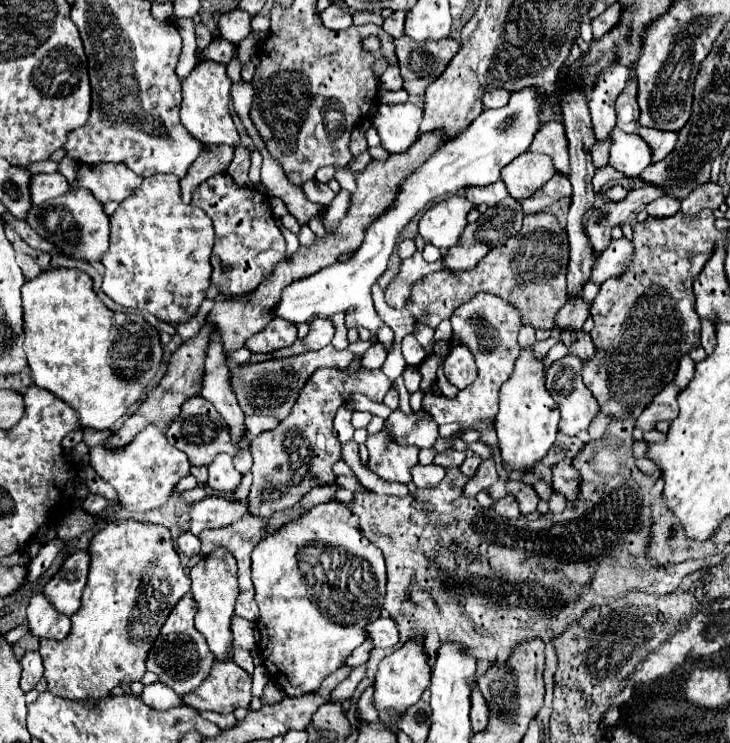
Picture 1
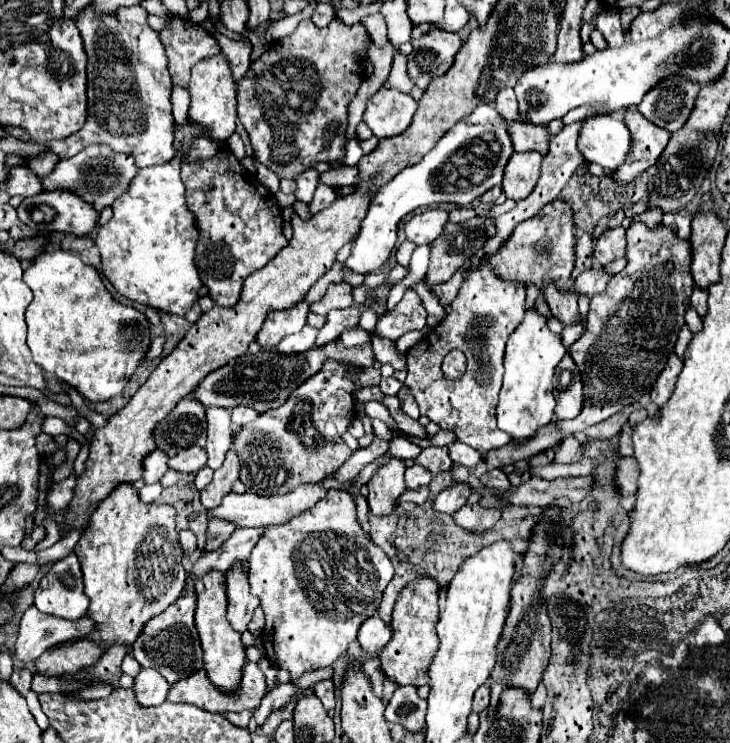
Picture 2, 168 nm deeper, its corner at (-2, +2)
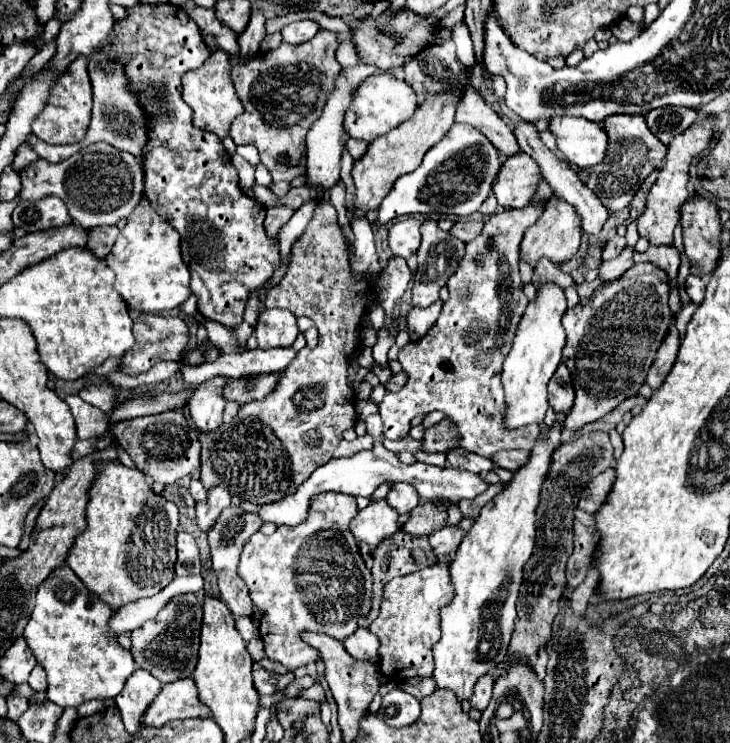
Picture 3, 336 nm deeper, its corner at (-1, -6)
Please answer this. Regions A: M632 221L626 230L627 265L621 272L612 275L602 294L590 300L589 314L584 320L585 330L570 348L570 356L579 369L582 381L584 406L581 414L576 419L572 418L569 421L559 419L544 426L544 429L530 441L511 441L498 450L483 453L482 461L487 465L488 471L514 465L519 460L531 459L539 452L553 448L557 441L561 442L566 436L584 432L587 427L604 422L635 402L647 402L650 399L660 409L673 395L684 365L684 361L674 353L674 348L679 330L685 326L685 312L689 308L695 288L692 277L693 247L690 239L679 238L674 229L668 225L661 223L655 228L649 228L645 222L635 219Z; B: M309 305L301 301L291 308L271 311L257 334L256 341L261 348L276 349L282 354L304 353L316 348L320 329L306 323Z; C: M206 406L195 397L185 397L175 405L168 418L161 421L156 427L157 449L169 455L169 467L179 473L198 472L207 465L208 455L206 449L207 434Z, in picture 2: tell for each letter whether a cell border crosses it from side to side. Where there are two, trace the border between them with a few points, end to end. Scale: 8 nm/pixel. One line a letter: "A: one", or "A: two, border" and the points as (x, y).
A: two, border (673, 352), (667, 358), (667, 363), (650, 390), (650, 398)
B: two, border (305, 322), (301, 329), (286, 336), (276, 346), (276, 349)
C: one

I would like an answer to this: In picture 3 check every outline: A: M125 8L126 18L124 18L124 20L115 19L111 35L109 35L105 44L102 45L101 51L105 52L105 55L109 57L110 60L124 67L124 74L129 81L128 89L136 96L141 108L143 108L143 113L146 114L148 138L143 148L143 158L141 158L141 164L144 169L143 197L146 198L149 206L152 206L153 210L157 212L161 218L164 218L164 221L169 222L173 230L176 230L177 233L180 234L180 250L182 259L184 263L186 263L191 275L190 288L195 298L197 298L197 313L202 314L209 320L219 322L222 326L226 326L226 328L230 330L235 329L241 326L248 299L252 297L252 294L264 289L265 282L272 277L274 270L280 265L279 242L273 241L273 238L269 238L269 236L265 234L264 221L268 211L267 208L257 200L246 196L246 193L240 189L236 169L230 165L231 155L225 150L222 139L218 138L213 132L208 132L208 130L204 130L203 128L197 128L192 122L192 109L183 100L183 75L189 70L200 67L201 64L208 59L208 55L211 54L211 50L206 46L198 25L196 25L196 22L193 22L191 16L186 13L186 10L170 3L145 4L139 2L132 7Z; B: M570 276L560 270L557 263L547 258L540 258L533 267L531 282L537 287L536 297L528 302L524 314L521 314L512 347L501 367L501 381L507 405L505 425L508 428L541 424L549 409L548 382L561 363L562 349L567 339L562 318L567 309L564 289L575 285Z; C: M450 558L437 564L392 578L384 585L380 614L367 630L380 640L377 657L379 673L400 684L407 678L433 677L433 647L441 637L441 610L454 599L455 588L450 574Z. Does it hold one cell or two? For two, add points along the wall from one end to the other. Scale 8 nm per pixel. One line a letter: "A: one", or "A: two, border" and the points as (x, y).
A: one
B: two, border (537, 287), (543, 282), (551, 280), (563, 289)
C: one

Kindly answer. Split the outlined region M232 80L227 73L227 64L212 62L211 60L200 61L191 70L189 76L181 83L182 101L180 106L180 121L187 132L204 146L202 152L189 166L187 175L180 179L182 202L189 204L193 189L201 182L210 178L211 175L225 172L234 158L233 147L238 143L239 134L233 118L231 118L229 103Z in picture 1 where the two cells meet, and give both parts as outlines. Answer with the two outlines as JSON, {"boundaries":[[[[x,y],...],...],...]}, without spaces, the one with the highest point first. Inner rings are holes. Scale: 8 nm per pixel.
{"boundaries":[[[[200,61],[191,70],[189,76],[181,83],[182,101],[180,106],[180,121],[187,132],[203,145],[228,145],[234,147],[238,143],[239,134],[233,118],[231,118],[229,103],[232,80],[227,73],[227,64]]],[[[211,145],[203,146],[202,152],[189,166],[187,175],[180,179],[180,190],[182,202],[189,204],[191,201],[193,189],[199,186],[201,182],[210,178],[211,175],[225,172],[234,158],[233,147],[228,145]]]]}

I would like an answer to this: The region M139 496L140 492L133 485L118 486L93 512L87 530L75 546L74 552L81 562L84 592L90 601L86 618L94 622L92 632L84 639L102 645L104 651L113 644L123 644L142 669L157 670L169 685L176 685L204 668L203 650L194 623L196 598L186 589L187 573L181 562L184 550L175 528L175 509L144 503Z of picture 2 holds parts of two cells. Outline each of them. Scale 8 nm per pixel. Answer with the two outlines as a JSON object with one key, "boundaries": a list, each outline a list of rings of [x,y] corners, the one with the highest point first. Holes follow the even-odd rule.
{"boundaries":[[[[121,485],[118,486],[116,490],[113,490],[112,494],[109,494],[105,498],[104,502],[98,506],[98,510],[93,512],[90,517],[90,521],[87,523],[87,530],[83,532],[83,536],[79,542],[77,542],[74,552],[78,554],[79,562],[81,562],[81,571],[84,578],[84,592],[89,598],[90,605],[86,613],[86,618],[92,619],[94,622],[94,628],[92,632],[84,636],[84,639],[91,640],[92,642],[102,645],[104,651],[108,651],[113,644],[123,644],[130,652],[132,651],[133,644],[136,642],[137,638],[141,636],[141,632],[144,632],[145,624],[151,620],[151,618],[156,618],[158,614],[161,614],[167,607],[171,606],[173,602],[177,601],[178,598],[187,592],[186,581],[187,573],[185,572],[182,564],[184,550],[180,546],[179,536],[177,529],[175,528],[176,523],[176,513],[172,506],[168,505],[156,505],[156,503],[144,503],[139,499],[140,492],[133,487],[133,485]]],[[[187,591],[181,598],[145,624],[144,632],[133,644],[130,656],[135,657],[142,669],[157,670],[169,685],[196,674],[203,664],[203,650],[194,623],[196,598],[193,592]]]]}

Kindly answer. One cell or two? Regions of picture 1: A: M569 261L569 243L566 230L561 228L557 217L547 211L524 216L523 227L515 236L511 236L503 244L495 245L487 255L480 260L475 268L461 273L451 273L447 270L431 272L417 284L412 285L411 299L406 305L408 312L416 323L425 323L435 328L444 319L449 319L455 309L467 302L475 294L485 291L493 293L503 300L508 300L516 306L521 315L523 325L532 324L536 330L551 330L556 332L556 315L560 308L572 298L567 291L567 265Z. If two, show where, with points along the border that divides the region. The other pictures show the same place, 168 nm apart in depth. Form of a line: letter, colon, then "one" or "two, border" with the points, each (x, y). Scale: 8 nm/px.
A: one

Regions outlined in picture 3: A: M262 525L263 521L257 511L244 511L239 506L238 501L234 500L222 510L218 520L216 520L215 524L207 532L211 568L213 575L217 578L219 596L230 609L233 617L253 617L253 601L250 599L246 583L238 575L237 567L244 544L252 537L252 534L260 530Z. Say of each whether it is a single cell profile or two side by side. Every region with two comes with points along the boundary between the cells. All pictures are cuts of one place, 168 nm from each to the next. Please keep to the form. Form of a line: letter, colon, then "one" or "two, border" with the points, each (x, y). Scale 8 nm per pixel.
A: one

